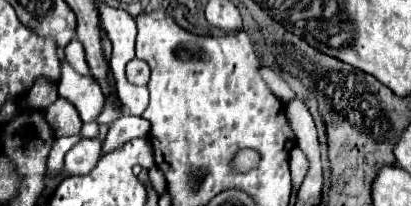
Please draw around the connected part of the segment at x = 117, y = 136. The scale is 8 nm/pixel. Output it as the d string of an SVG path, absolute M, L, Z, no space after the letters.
M123 114L121 120L111 124L111 128L105 136L105 142L103 142L103 154L109 154L109 152L121 148L125 142L129 142L137 136L147 136L147 132L149 132L149 122L145 122L141 116Z

